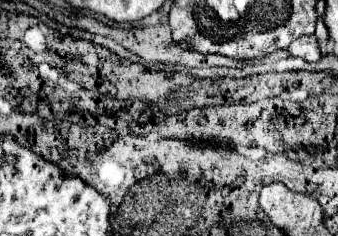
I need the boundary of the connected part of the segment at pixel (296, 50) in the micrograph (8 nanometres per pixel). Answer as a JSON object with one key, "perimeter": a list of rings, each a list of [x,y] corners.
{"perimeter":[[[316,35],[300,37],[300,39],[294,41],[292,45],[288,45],[286,49],[288,49],[288,53],[290,53],[292,57],[300,57],[300,59],[304,59],[304,61],[308,61],[308,63],[316,63],[316,61],[322,57]]]}

